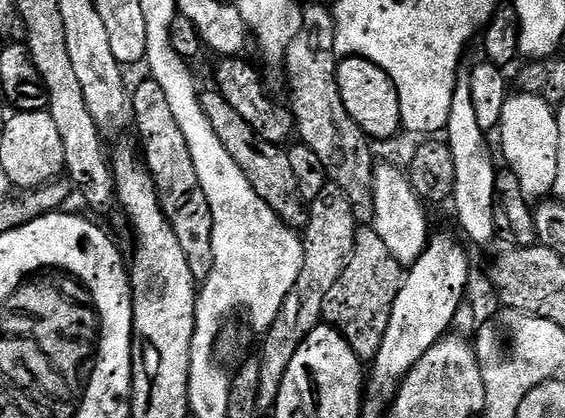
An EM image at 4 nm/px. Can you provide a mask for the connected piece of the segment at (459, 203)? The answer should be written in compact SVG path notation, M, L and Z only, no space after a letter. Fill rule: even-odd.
M467 72L456 74L454 103L450 103L450 119L446 130L446 143L450 147L450 155L454 155L454 191L450 201L456 204L456 217L465 233L476 239L478 244L484 245L498 237L494 223L494 183L498 165L492 162L492 149L484 138L487 137L485 130L478 127L468 79Z

